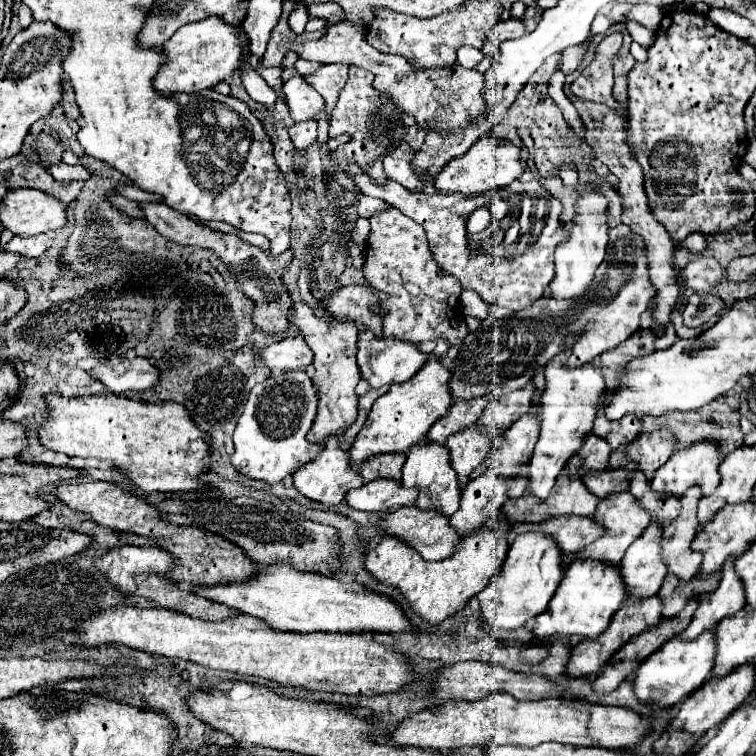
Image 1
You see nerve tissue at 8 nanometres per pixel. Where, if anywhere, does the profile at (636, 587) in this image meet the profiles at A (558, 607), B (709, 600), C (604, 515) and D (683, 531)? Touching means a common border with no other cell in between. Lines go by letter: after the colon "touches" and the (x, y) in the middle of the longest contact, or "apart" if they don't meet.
A: touches (623, 582)
B: apart
C: touches (633, 542)
D: touches (660, 551)

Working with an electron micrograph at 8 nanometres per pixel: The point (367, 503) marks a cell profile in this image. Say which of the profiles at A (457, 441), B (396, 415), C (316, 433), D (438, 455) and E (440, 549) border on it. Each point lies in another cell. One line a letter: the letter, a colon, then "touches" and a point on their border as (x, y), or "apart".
A: apart
B: apart
C: apart
D: touches (411, 487)
E: touches (400, 507)

